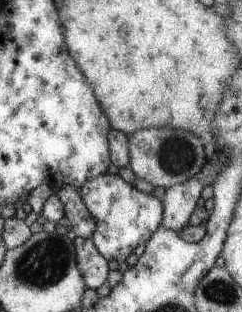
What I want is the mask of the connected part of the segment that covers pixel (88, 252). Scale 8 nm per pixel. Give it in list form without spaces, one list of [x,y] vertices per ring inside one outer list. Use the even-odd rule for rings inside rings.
[[[76,237],[75,258],[79,272],[82,274],[87,288],[96,290],[103,283],[107,283],[110,267],[108,260],[96,249],[92,238],[84,239]]]

